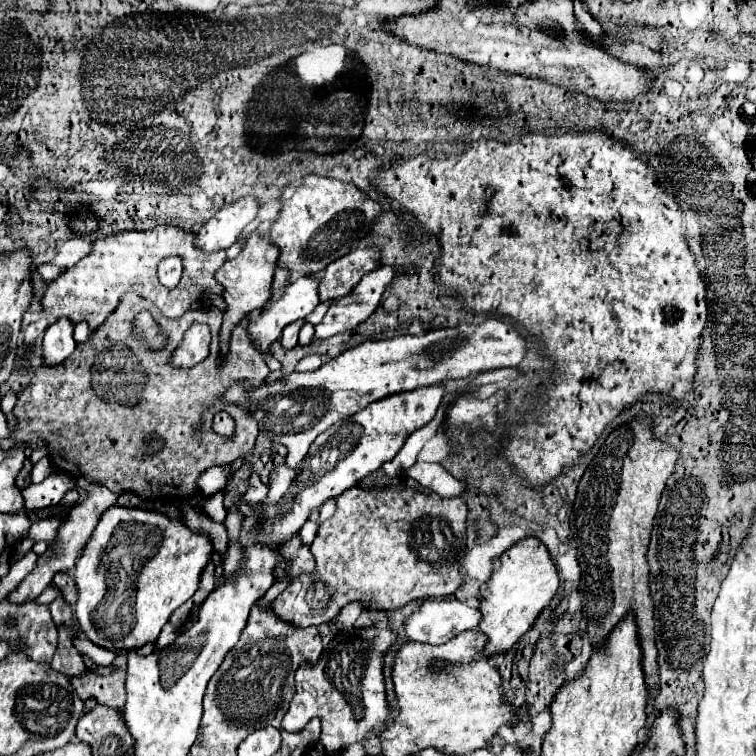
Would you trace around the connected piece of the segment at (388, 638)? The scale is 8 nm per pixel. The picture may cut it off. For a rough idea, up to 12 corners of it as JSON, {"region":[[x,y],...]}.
{"region":[[391,629],[337,633],[301,665],[281,727],[327,753],[385,725]]}

